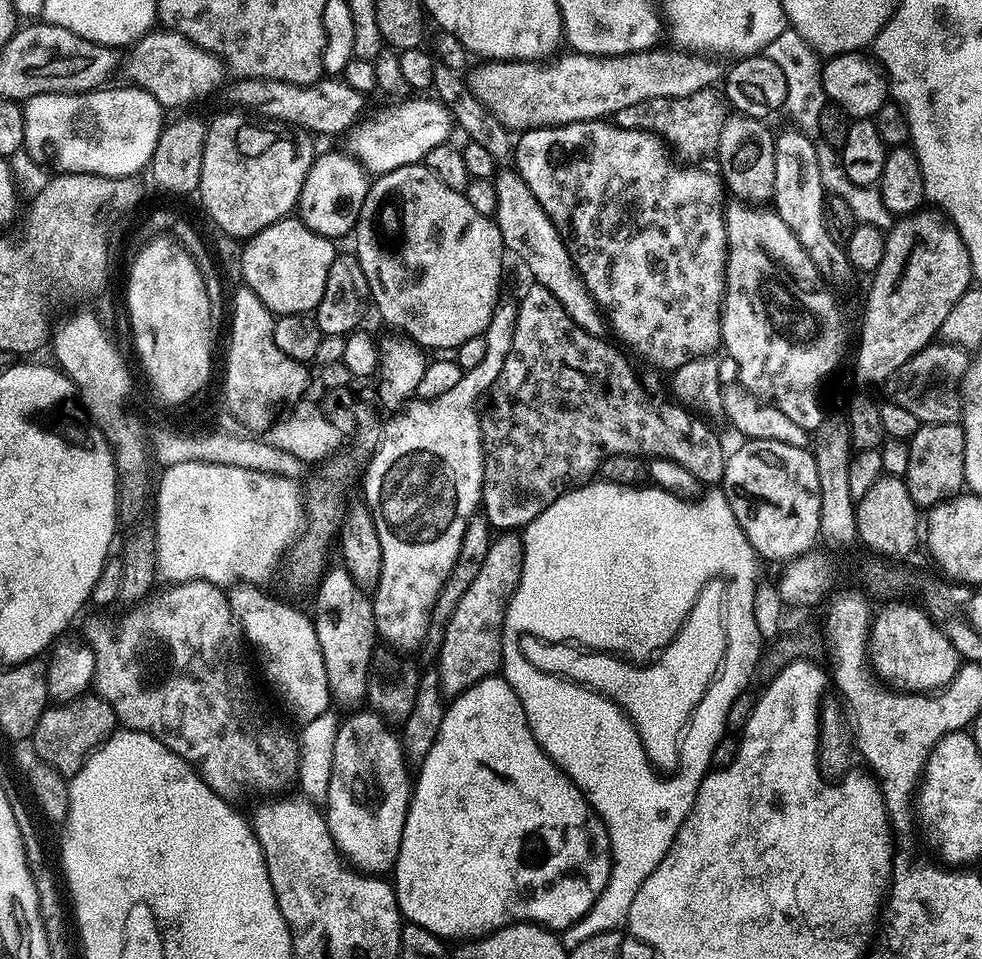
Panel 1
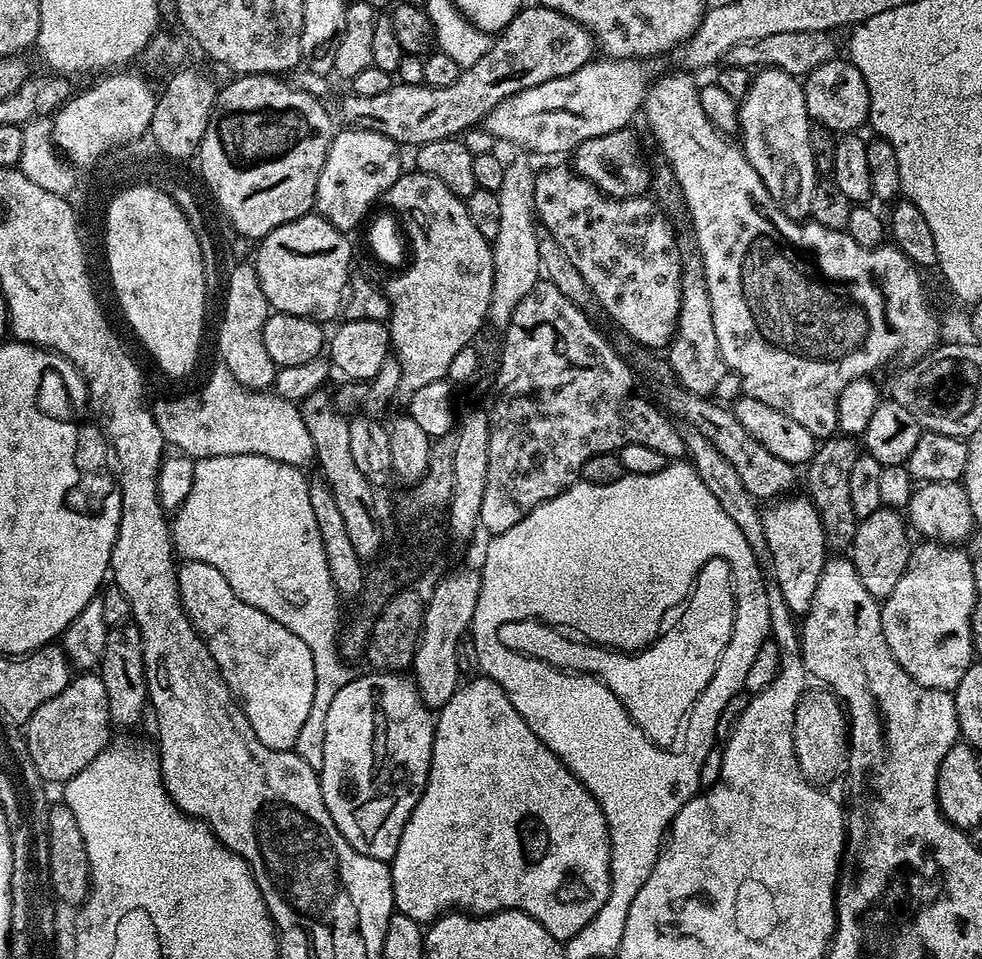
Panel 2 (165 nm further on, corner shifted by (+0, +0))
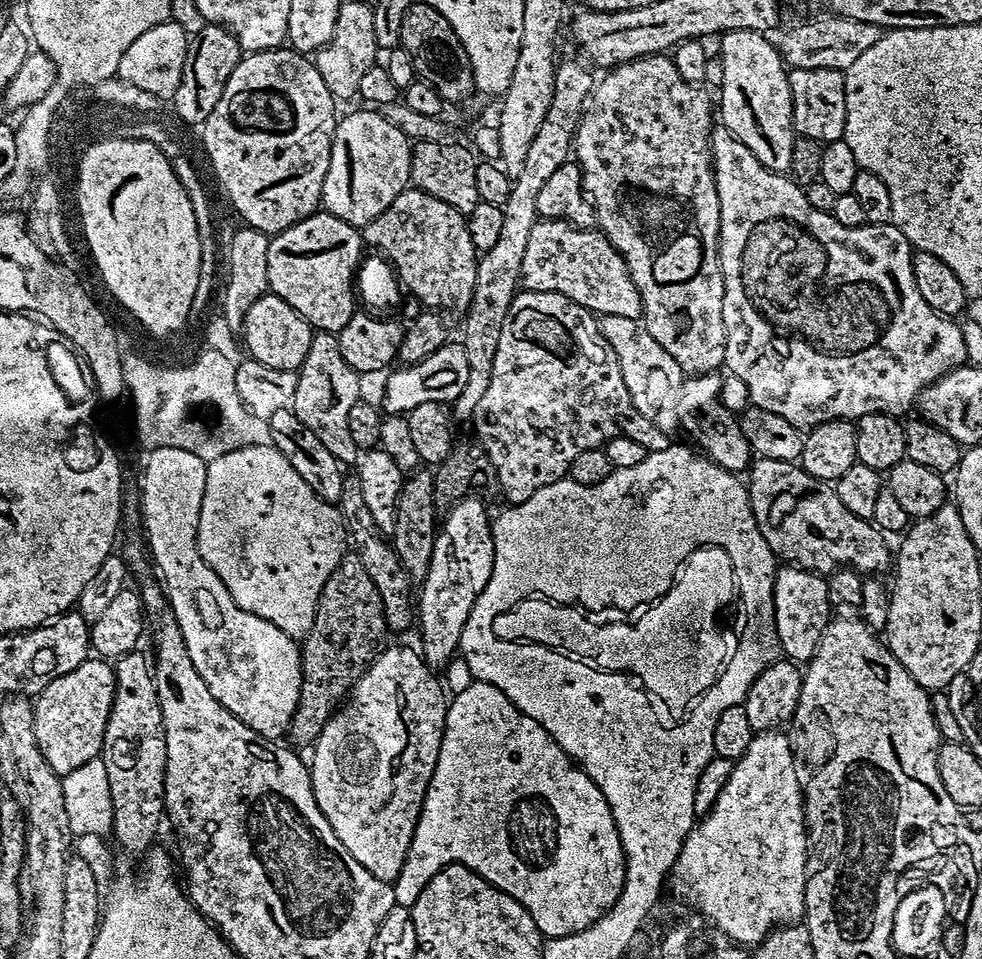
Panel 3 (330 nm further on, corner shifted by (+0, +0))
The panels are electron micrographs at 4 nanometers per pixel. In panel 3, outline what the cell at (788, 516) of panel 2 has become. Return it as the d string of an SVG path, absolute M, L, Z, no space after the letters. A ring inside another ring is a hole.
M795 566L777 567L776 585L772 595L774 622L781 653L787 659L807 662L811 660L814 650L818 650L818 642L834 612L834 605L828 600L827 588L828 581L819 572L807 572L805 568Z

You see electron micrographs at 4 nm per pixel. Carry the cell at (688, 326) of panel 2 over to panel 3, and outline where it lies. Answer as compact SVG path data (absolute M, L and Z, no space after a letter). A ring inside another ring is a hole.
M667 55L643 56L615 68L605 71L599 77L590 97L590 107L585 111L576 126L574 141L574 160L580 166L584 177L584 190L596 214L599 231L624 255L628 263L628 272L636 283L637 290L644 303L642 323L645 330L655 339L681 366L685 377L711 376L725 367L726 358L726 322L722 322L722 298L724 297L724 279L720 265L720 202L716 189L716 172L712 169L712 129L714 127L714 100L703 92L703 87L686 81L678 72L675 62Z

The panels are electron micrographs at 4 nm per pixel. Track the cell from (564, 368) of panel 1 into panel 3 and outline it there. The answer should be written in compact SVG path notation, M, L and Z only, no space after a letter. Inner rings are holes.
M517 291L514 302L508 311L506 322L502 326L502 339L498 341L498 354L494 354L494 374L490 374L490 386L486 386L484 393L477 398L475 404L471 405L470 412L472 412L472 424L476 427L475 439L484 448L485 454L494 466L495 483L500 483L500 488L504 491L505 498L508 499L507 503L512 506L519 506L522 502L526 502L526 498L530 498L530 494L542 490L542 486L550 486L555 480L565 479L570 462L574 462L574 458L578 458L578 454L582 454L582 450L601 447L615 436L634 438L634 442L642 442L642 446L649 452L666 450L670 443L668 434L644 418L634 408L630 394L627 393L626 385L622 380L622 370L619 369L618 358L615 357L614 350L600 332L597 317L587 308L578 306L578 302L557 292Z

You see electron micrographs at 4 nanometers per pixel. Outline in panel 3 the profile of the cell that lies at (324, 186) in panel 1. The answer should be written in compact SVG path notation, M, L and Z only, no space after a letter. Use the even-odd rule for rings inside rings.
M373 110L367 112L352 112L349 116L341 115L336 121L336 133L332 136L330 150L330 166L326 170L326 178L322 182L320 203L323 211L331 216L342 218L342 222L360 230L378 214L385 212L410 184L410 162L412 161L412 144L410 139L398 130L393 123L382 118L381 114Z

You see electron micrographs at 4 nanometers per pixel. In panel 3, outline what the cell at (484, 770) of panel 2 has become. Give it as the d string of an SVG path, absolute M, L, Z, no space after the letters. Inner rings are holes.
M481 680L468 682L468 685L456 697L451 697L448 700L442 746L438 750L438 762L434 766L430 786L424 795L424 809L420 811L414 838L410 842L410 850L406 854L406 862L402 862L402 870L392 884L397 904L411 909L412 904L418 902L418 894L422 894L426 882L430 882L430 878L434 878L434 874L438 874L438 870L451 864L461 864L474 870L499 892L504 892L510 898L518 901L534 918L540 935L544 938L569 936L578 930L586 930L594 922L598 922L598 918L602 918L602 914L606 914L612 909L614 902L622 894L624 885L622 842L610 806L606 802L606 798L602 798L602 790L598 790L598 786L594 786L592 779L581 770L579 764L566 755L562 746L558 746L558 742L554 742L554 738L550 738L550 734L546 734L546 730L542 730L542 726L538 726L538 722L534 722L534 718L522 714L522 710L518 710L518 706L514 706L514 702L510 702L510 698L506 698L506 694L502 694L502 690L498 690L498 686L487 684Z

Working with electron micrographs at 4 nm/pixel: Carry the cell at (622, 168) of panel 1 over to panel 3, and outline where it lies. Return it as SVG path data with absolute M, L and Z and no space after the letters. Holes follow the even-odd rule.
M537 219L522 258L520 288L525 292L557 292L601 317L618 315L640 320L644 310L624 255L603 232L577 228L567 220Z

